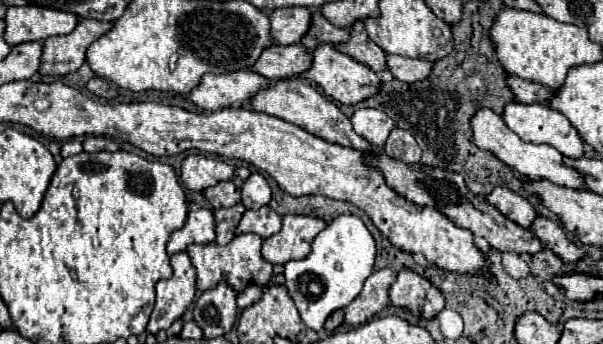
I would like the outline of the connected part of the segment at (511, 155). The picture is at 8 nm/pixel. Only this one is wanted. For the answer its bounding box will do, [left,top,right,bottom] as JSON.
[470,109,584,189]

